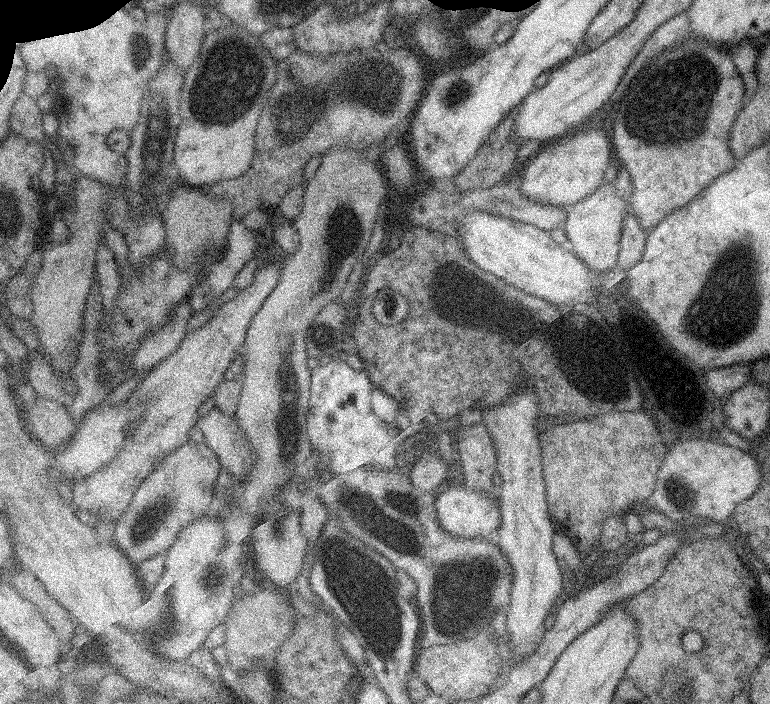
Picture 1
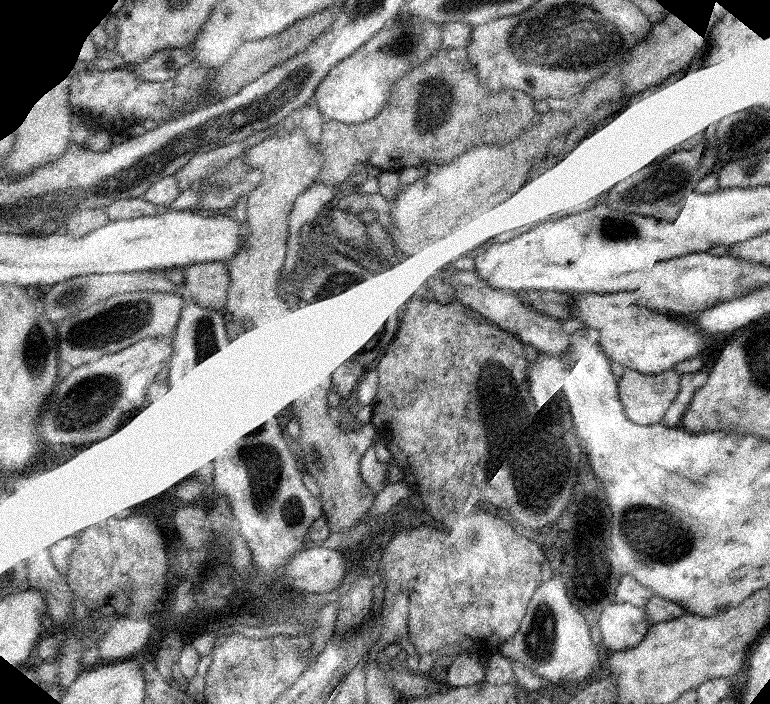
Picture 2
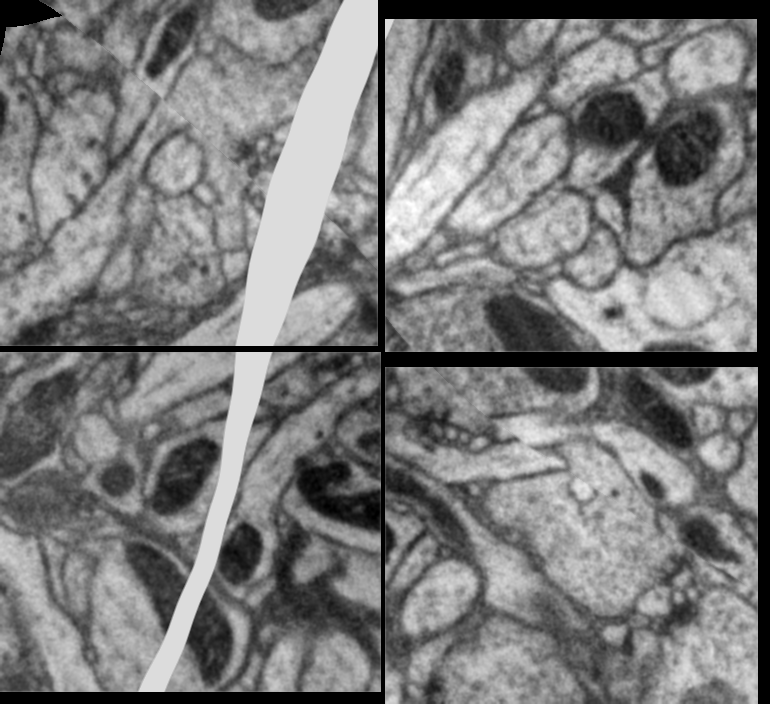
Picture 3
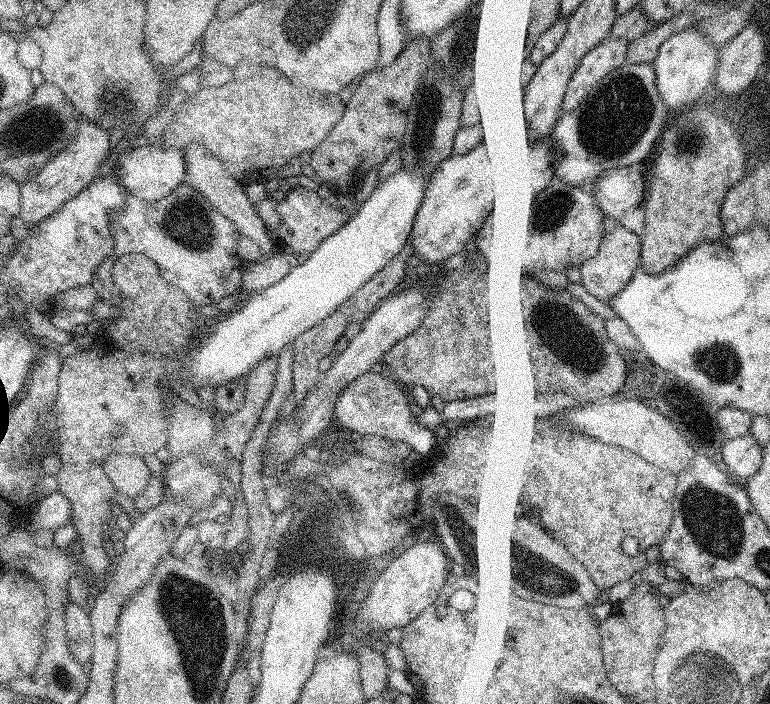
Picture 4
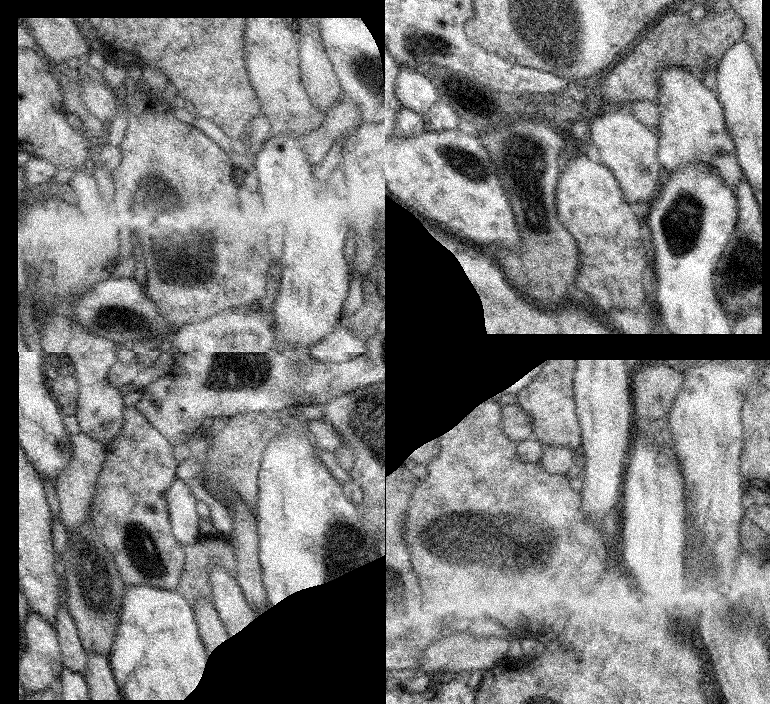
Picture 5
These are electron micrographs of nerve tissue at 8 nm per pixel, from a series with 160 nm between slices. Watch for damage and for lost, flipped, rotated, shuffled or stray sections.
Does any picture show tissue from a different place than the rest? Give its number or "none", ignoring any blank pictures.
none

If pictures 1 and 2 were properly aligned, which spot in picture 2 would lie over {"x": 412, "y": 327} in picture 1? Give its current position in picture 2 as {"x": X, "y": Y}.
{"x": 430, "y": 374}

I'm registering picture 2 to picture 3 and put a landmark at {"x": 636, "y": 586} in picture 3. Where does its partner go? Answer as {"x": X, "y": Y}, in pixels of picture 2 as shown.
{"x": 457, "y": 651}

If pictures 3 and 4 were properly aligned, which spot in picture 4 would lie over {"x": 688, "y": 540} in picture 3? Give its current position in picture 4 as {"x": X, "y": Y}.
{"x": 701, "y": 529}

